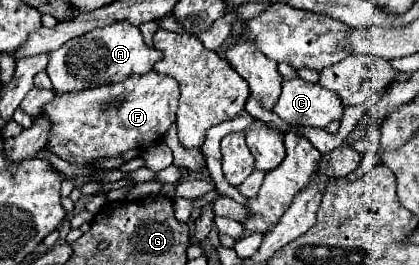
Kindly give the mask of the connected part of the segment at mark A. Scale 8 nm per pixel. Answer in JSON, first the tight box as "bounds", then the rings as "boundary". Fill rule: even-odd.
{"bounds":[47,21,163,95],"boundary":[[[117,21],[107,27],[97,27],[55,49],[51,53],[51,63],[47,65],[47,75],[53,81],[53,91],[57,95],[65,95],[105,83],[119,83],[135,73],[147,73],[161,57],[163,53],[159,49],[149,47],[143,41],[143,33],[139,31],[139,27]]]}

